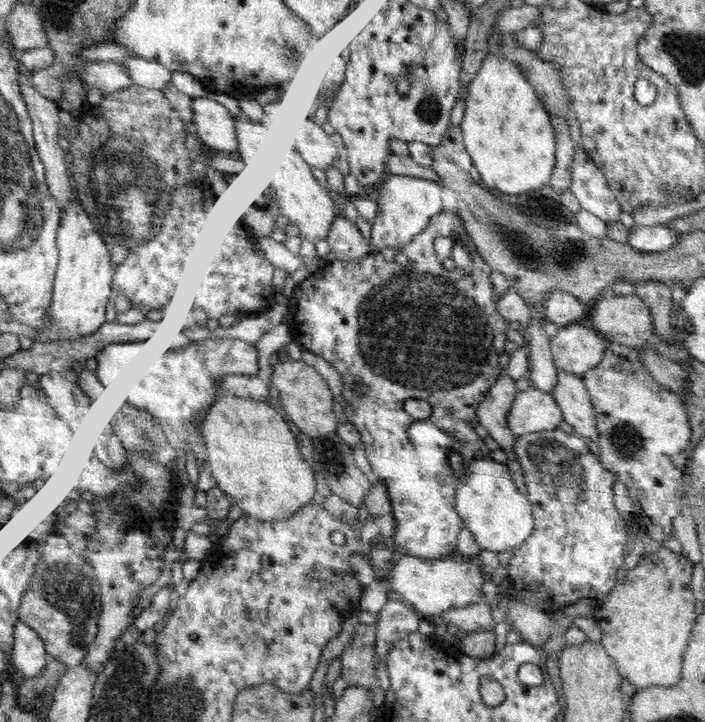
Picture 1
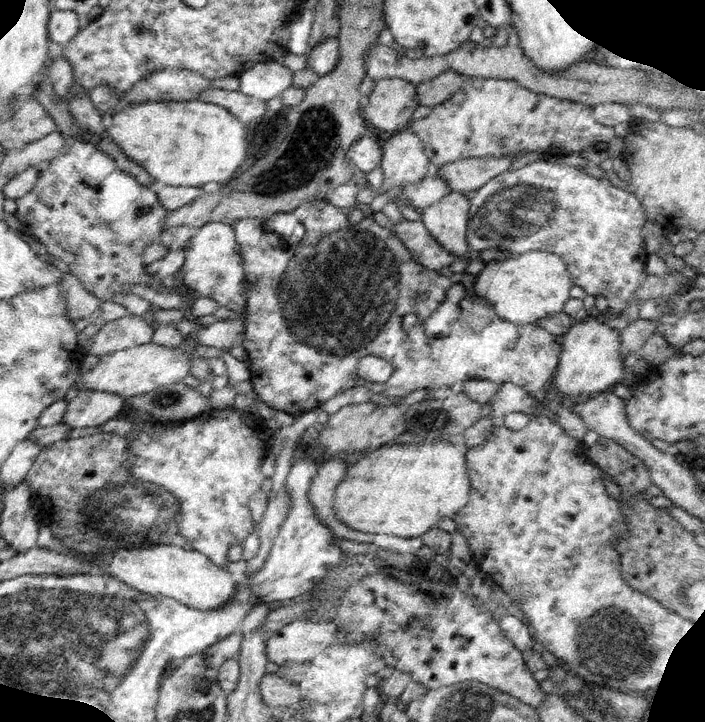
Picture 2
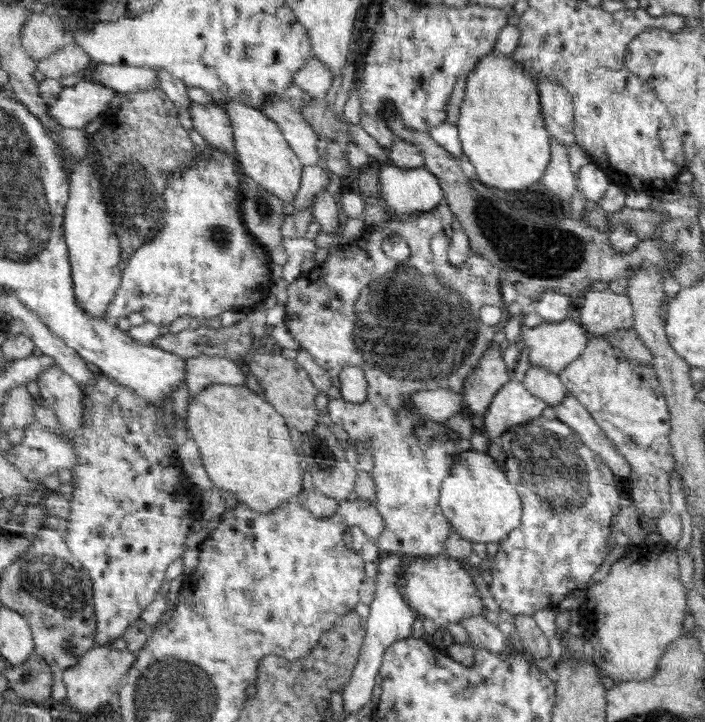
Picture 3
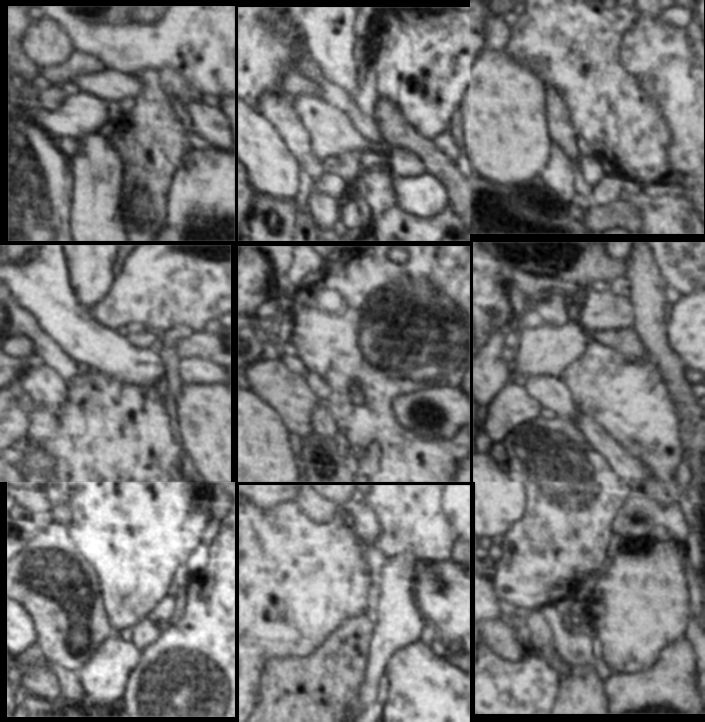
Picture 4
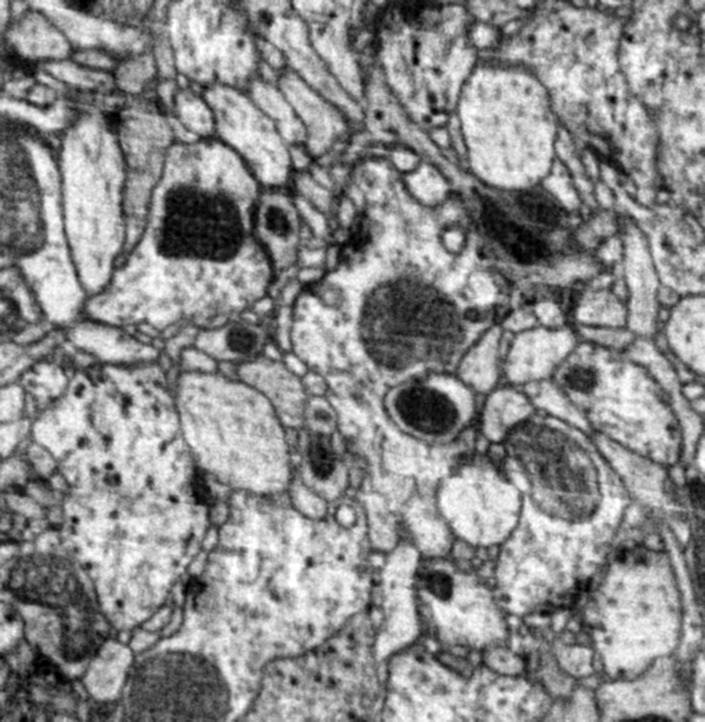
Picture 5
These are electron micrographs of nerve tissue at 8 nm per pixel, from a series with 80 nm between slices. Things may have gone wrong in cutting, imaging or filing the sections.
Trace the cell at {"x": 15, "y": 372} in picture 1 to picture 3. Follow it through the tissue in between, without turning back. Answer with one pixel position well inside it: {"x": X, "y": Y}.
{"x": 19, "y": 412}

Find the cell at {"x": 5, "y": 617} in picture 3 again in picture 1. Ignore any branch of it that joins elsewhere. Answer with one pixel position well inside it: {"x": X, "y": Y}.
{"x": 28, "y": 654}

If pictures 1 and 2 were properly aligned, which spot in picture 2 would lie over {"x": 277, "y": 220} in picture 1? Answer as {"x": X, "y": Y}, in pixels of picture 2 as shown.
{"x": 185, "y": 391}

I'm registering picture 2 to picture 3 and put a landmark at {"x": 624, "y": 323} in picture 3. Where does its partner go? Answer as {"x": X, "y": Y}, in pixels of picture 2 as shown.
{"x": 407, "y": 92}

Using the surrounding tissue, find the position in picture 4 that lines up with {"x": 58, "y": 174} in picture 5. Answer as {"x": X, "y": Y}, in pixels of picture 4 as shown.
{"x": 66, "y": 180}

